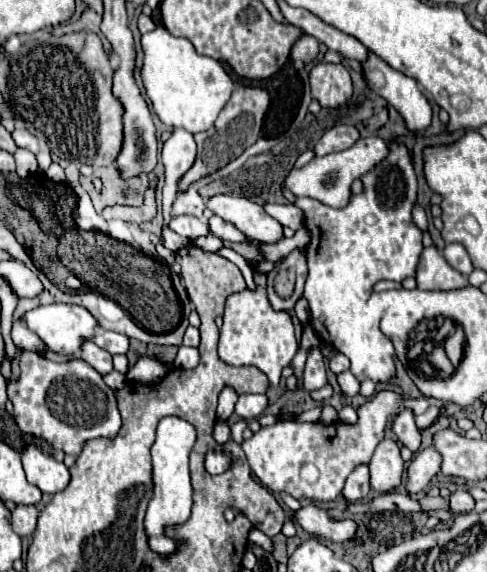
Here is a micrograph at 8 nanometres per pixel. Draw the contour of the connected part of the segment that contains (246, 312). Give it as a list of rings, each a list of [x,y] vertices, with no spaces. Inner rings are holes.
[[[250,262],[250,266],[256,288],[246,288],[242,292],[234,292],[228,296],[222,316],[218,356],[222,362],[230,366],[256,366],[268,376],[270,386],[278,386],[282,368],[286,368],[292,362],[298,350],[298,340],[294,334],[292,316],[286,310],[274,310],[268,300],[266,272],[258,270],[258,262]]]

